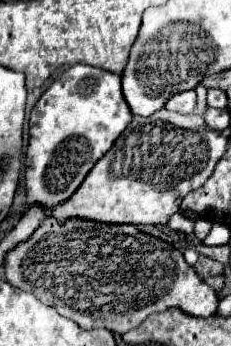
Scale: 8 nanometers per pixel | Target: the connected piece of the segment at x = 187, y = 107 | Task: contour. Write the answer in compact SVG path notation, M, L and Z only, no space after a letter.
M196 91L176 93L176 95L170 97L168 103L166 103L166 109L170 109L170 111L180 111L180 113L192 113L194 107L196 107Z

